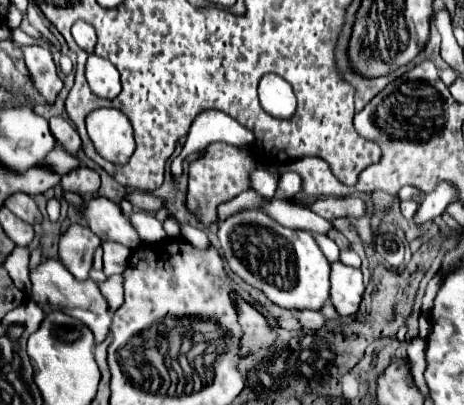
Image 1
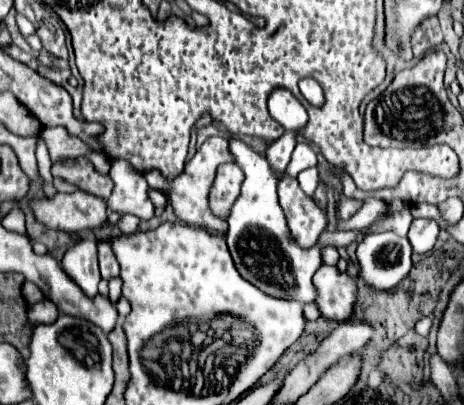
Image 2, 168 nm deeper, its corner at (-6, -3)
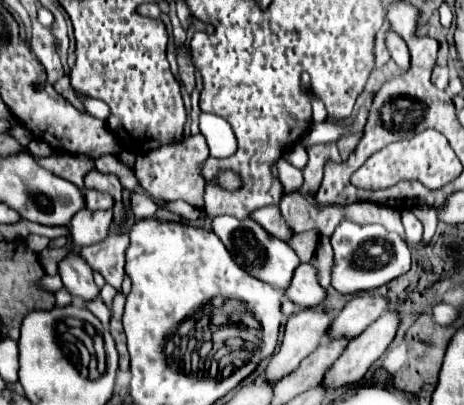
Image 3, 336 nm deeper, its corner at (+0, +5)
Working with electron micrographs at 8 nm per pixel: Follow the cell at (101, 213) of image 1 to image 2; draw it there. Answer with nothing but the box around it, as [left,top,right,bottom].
[28,190,106,232]

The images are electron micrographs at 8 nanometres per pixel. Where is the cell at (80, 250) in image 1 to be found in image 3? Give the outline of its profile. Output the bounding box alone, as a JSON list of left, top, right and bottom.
[58,254,98,300]

